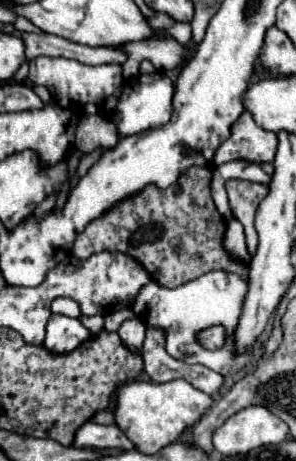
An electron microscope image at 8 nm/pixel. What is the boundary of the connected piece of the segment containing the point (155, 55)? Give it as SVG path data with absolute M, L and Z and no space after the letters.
M149 38L121 48L129 54L129 62L122 66L122 74L127 79L139 76L139 60L151 60L157 70L173 70L179 68L189 54L189 50L175 38Z

